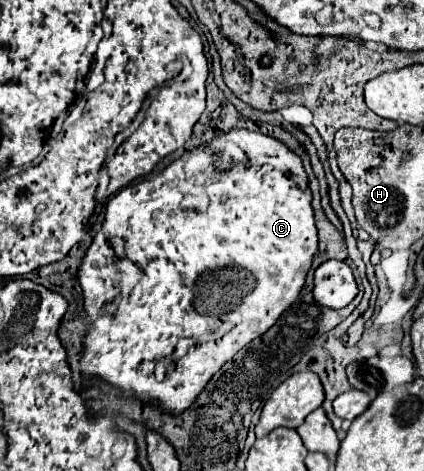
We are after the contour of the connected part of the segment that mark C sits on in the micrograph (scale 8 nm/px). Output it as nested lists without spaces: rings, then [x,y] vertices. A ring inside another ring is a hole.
[[[235,129],[215,137],[211,143],[175,159],[159,177],[121,189],[107,203],[103,227],[79,267],[79,283],[91,325],[85,337],[81,373],[109,381],[125,395],[133,393],[141,397],[141,401],[161,401],[167,411],[181,413],[191,405],[193,397],[201,393],[201,387],[205,387],[211,375],[253,337],[263,335],[267,327],[291,307],[305,283],[305,273],[311,267],[315,251],[317,229],[309,181],[301,159],[281,141],[263,133]],[[111,237],[123,237],[127,241],[127,257],[139,263],[145,273],[129,297],[119,297],[119,257],[109,241]],[[221,313],[227,313],[227,319],[235,325],[221,339],[191,347],[185,357],[167,367],[165,379],[157,381],[153,375],[155,363],[169,357],[181,337],[199,337],[215,329]]]

